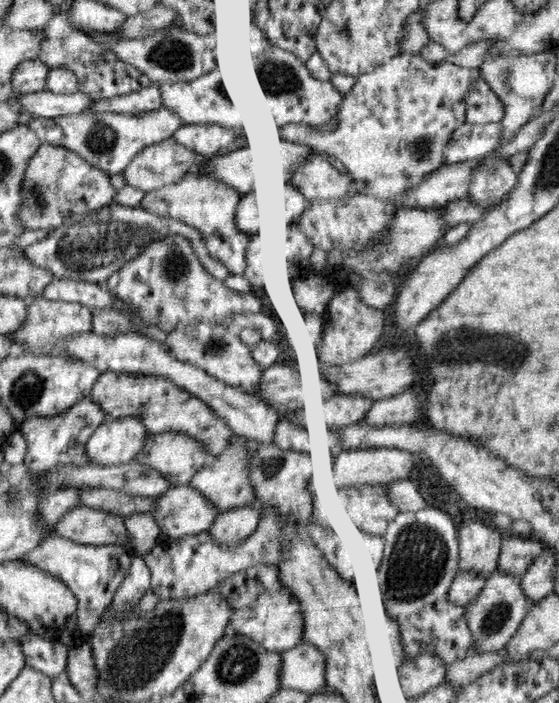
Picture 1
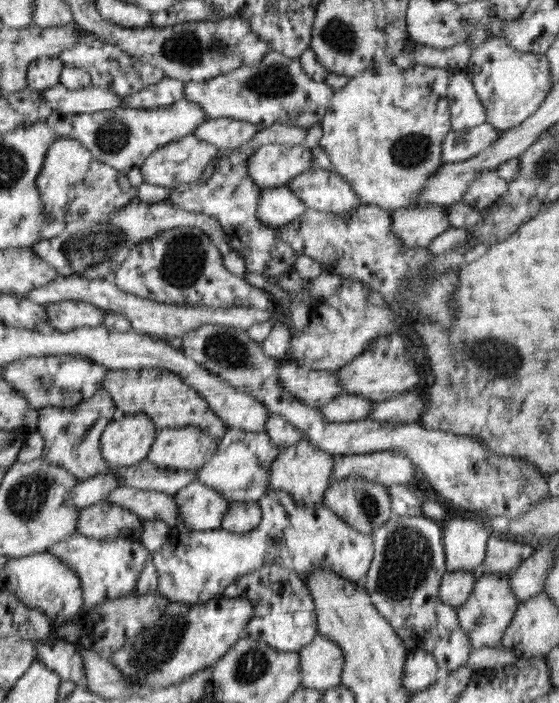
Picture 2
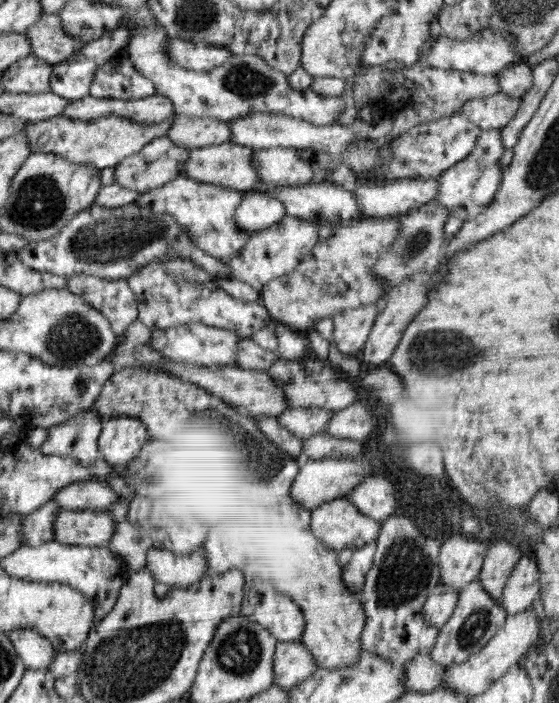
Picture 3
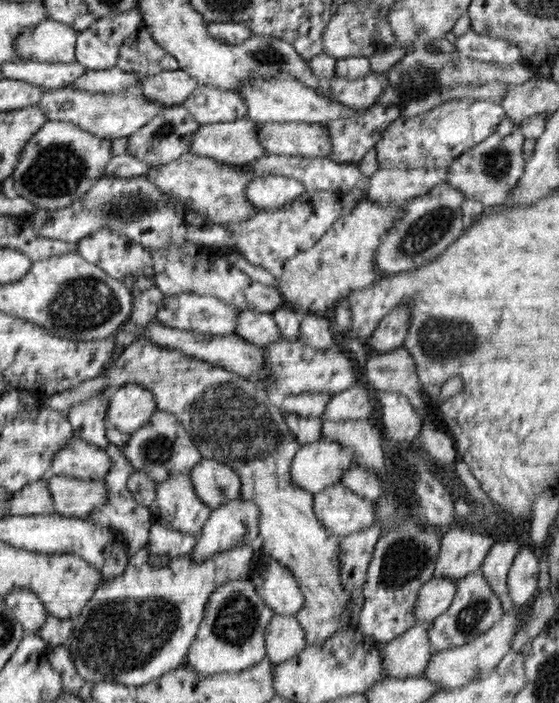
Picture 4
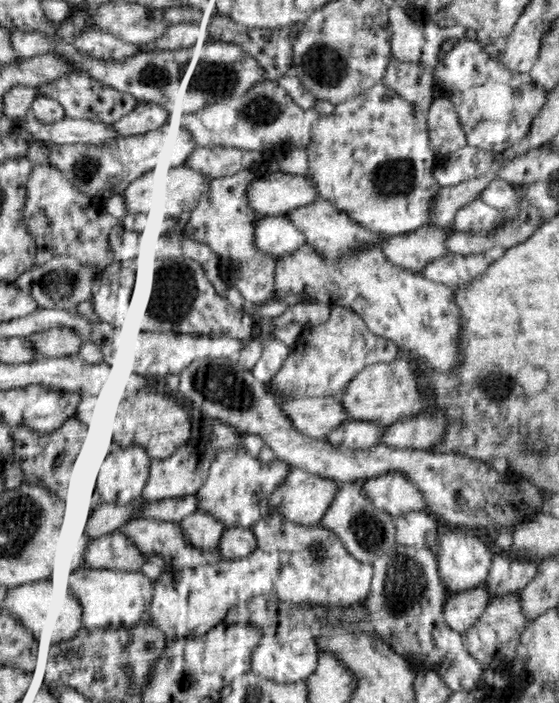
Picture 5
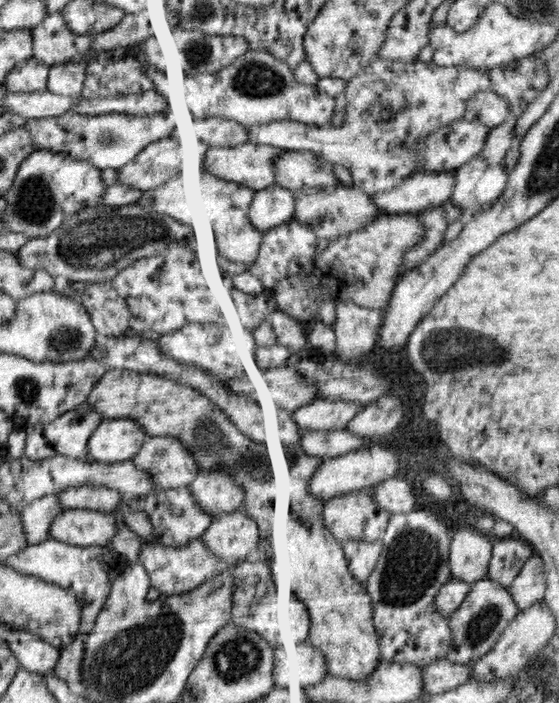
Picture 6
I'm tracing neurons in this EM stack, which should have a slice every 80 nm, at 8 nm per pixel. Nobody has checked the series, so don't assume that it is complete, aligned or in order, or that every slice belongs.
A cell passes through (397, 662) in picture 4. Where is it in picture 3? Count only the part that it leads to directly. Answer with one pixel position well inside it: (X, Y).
(423, 675)

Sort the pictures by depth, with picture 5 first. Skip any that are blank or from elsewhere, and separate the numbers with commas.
5, 2, 1, 6, 3, 4

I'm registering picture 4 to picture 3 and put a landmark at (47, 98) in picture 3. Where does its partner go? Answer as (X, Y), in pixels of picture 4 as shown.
(73, 65)

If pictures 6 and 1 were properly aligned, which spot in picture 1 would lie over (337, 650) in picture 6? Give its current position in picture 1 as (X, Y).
(328, 652)

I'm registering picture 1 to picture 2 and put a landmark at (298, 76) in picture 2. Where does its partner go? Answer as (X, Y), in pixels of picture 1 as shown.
(309, 73)

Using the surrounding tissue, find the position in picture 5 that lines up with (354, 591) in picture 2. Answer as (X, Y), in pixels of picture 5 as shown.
(353, 619)

